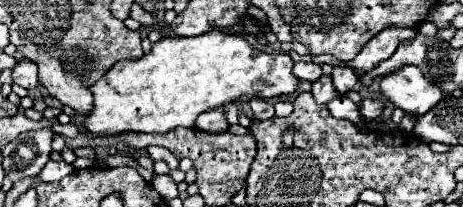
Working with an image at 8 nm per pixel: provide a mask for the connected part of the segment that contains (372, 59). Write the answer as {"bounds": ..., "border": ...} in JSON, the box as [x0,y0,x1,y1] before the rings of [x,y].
{"bounds":[282,27,417,71],"border":[[[387,27],[387,29],[383,29],[377,37],[373,37],[353,61],[342,61],[328,54],[298,57],[298,54],[293,51],[289,42],[282,43],[282,53],[291,55],[295,62],[309,61],[318,65],[329,64],[332,67],[348,66],[353,69],[371,71],[371,69],[375,69],[381,61],[389,59],[389,57],[393,55],[393,49],[397,49],[397,45],[399,45],[403,39],[413,39],[415,35],[417,35],[417,29],[409,29],[409,27]]]}

